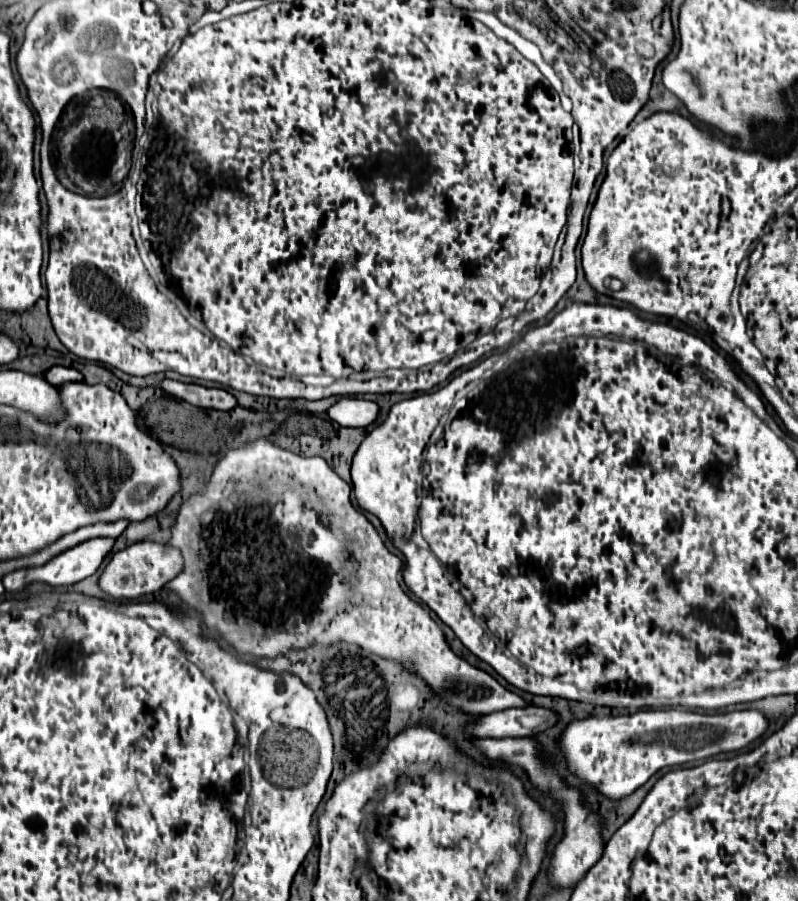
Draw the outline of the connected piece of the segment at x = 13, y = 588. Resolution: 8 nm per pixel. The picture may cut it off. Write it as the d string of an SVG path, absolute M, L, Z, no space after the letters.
M93 538L93 540L81 542L75 548L69 548L67 552L61 552L59 556L55 556L53 560L49 560L43 566L17 570L15 574L7 574L3 578L3 586L5 586L7 592L21 592L21 590L25 590L25 586L29 586L33 582L43 582L43 584L49 584L49 586L71 586L71 584L77 584L79 580L83 580L83 578L87 578L87 576L97 572L97 568L101 566L103 558L113 548L113 542L115 542L113 538Z

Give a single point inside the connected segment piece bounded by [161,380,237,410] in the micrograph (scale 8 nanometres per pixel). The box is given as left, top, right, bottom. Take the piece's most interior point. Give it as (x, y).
(217, 398)

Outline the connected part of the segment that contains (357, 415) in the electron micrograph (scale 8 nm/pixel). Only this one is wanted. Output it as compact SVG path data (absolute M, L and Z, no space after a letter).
M343 396L327 410L327 414L331 420L335 420L341 426L365 428L371 422L375 422L375 418L379 414L379 406L375 402L369 402L363 398Z

